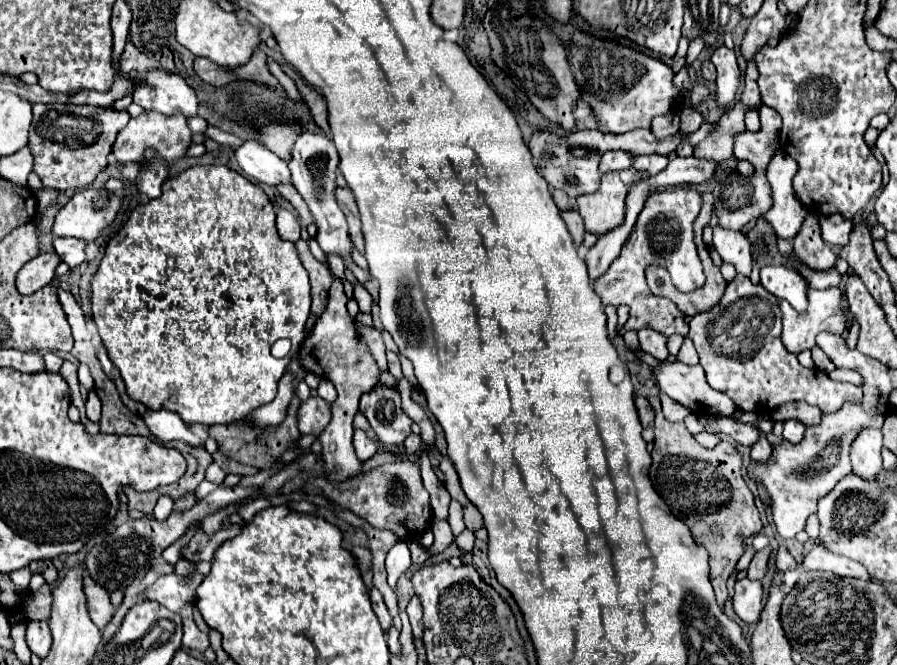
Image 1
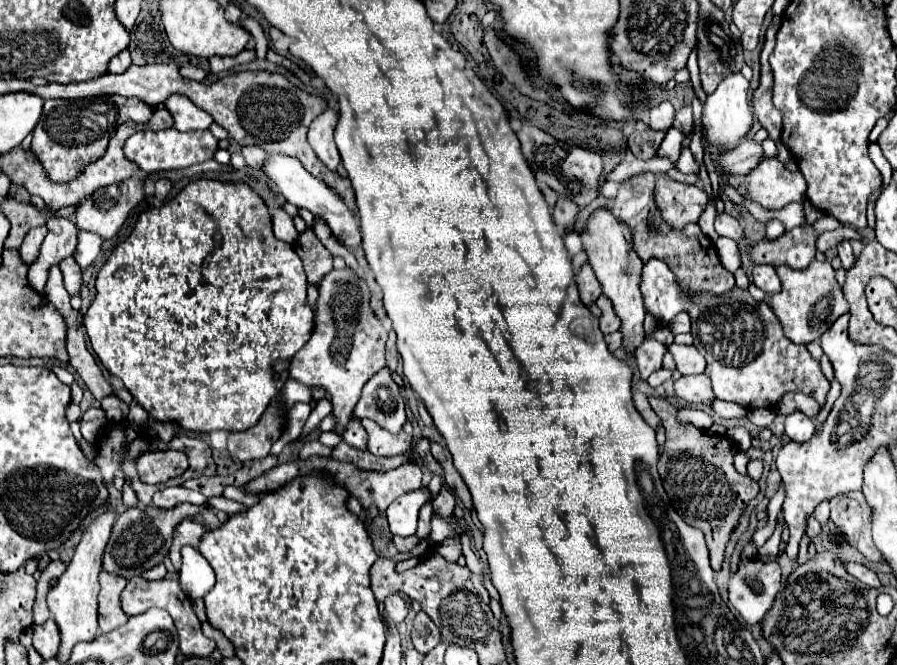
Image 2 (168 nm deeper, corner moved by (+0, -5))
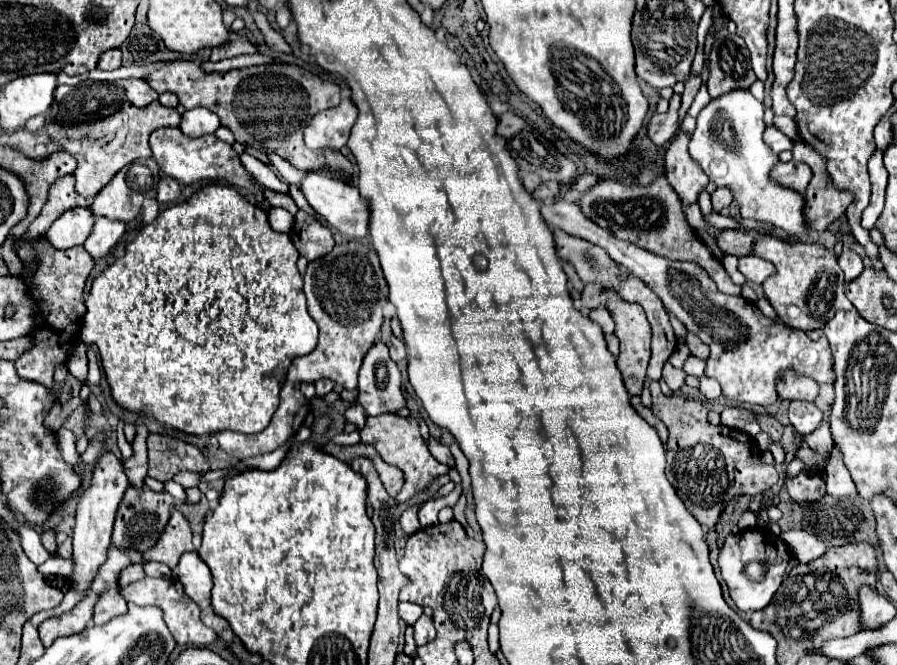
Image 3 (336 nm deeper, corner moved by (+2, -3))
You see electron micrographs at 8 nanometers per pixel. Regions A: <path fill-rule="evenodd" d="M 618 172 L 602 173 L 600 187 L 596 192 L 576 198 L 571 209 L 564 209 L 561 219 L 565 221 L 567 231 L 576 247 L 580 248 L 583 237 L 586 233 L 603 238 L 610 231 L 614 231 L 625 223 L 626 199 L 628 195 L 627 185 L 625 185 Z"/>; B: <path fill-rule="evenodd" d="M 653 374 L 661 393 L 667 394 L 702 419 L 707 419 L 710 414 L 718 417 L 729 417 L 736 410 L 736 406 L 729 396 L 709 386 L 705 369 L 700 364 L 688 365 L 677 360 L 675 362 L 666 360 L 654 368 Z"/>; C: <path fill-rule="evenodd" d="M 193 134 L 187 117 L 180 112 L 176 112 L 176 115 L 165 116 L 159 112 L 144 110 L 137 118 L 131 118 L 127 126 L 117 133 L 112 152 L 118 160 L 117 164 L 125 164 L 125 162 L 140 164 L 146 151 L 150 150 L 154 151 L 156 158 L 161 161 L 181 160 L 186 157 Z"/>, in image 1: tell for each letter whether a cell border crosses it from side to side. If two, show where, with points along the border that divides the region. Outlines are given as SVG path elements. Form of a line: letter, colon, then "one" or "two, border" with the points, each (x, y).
A: two, border (575, 205), (581, 219), (586, 232)
B: one
C: one

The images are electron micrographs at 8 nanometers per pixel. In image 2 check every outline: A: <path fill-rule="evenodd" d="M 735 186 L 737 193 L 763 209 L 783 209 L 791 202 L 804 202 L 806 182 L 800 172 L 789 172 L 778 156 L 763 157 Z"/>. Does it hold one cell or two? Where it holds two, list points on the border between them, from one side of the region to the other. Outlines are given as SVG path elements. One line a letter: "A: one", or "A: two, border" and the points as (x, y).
A: one

